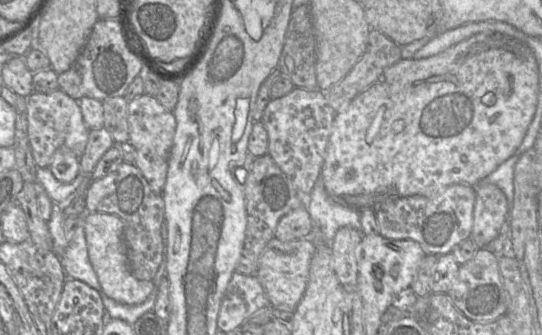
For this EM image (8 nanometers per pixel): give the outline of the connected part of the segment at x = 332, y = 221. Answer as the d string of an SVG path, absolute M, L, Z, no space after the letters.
M321 174L306 197L305 206L314 225L329 243L334 239L338 229L349 226L361 230L360 211L339 204L327 193Z

